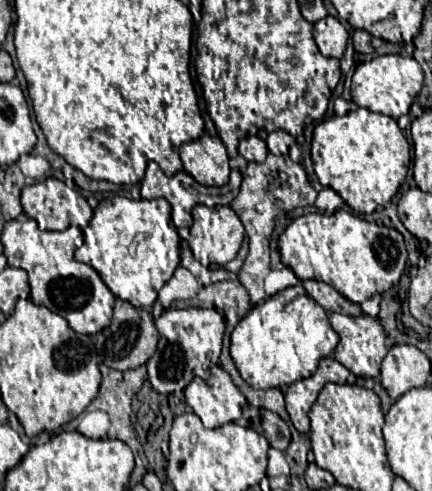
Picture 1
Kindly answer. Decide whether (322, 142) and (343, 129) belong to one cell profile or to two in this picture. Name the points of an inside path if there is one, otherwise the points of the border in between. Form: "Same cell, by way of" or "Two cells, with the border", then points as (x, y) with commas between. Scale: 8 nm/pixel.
Same cell, by way of (330, 145)

